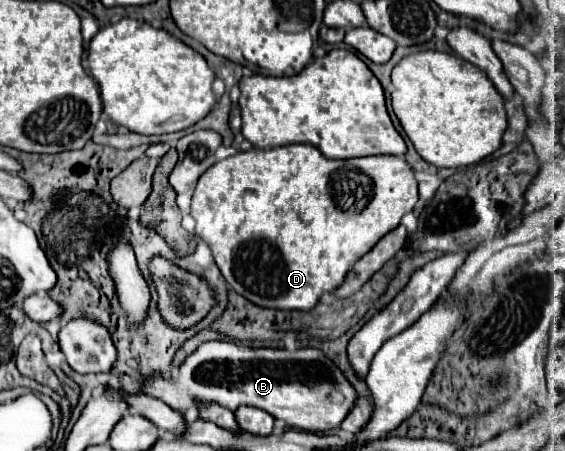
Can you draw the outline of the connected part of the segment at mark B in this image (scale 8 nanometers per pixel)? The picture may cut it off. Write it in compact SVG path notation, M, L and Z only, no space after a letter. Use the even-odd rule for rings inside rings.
M208 341L186 357L176 377L162 377L160 373L144 375L140 389L144 395L162 399L180 413L200 409L206 403L216 403L220 407L228 407L230 411L236 411L240 405L252 405L268 411L276 419L282 419L292 429L314 433L334 429L342 423L340 429L354 435L354 431L370 419L372 409L366 397L358 395L356 399L356 391L344 379L340 369L336 369L322 351L310 347L294 351L250 349L232 341Z

